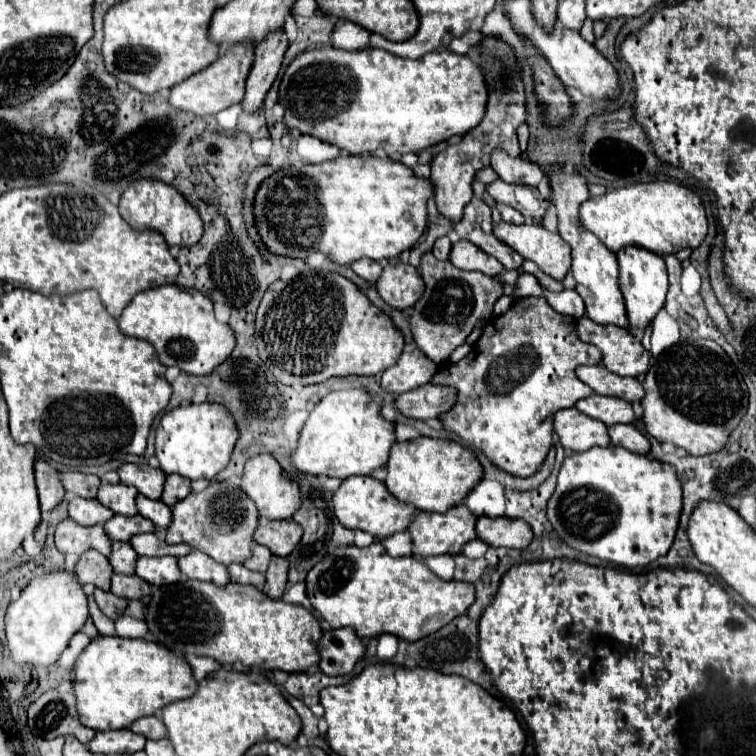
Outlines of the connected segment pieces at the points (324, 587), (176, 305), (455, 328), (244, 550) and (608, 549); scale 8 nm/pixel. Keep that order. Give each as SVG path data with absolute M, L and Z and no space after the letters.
M375 541L369 547L355 547L345 545L337 547L331 555L327 555L323 561L319 561L309 573L307 573L307 595L311 599L313 609L319 611L319 615L333 627L355 627L359 637L377 637L381 633L397 635L405 641L417 641L421 637L427 637L447 623L451 623L455 617L463 615L469 605L475 601L475 587L471 583L463 581L443 581L439 579L421 559L417 557L389 557L383 543Z
M161 285L137 293L121 313L119 327L129 337L149 341L163 365L175 365L191 375L211 373L231 355L235 347L233 329L227 323L217 321L213 315L213 301L197 289L193 293L179 285Z
M433 253L423 255L419 271L425 281L425 293L415 303L413 315L409 319L413 327L413 339L431 361L443 365L449 361L449 355L465 343L481 319L493 317L493 305L503 295L505 283L485 277L477 271L457 269L449 261L435 259Z
M219 481L199 493L189 493L183 501L173 505L173 521L167 527L165 541L169 541L171 545L187 543L223 565L243 563L251 557L251 543L257 523L257 507L253 505L253 501L249 501L249 497L245 497L241 487Z
M611 445L565 457L547 519L569 547L633 569L645 567L669 551L681 511L681 481L669 463Z

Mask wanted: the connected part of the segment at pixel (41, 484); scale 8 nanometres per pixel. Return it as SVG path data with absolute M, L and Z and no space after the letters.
M39 459L35 463L35 479L37 479L37 489L39 489L39 501L41 501L41 511L51 511L57 507L65 495L65 489L61 485L59 471L51 467L47 461Z

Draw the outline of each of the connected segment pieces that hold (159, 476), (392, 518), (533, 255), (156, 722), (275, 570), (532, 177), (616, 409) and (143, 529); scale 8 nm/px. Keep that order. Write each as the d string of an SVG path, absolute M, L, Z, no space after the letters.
M125 463L119 467L121 483L137 487L139 493L143 493L149 499L159 499L163 493L165 485L165 473L161 473L159 467L151 465L135 465L135 463Z
M353 475L341 483L341 487L333 495L333 507L339 523L347 529L361 529L371 533L373 537L389 537L393 533L405 531L409 521L417 513L417 507L397 501L387 489L383 481L377 481L371 475Z
M497 223L495 237L515 249L523 259L531 259L537 267L551 275L555 281L563 281L571 267L571 249L561 241L559 233L551 233L541 225L513 225Z
M151 715L151 717L141 717L137 719L133 725L131 725L131 731L133 733L141 733L145 735L147 739L163 739L167 735L167 729L165 729L165 723Z
M273 557L265 573L267 583L263 587L263 593L269 595L271 599L281 599L287 585L287 571L289 571L289 561L285 557Z
M497 149L491 155L491 167L497 175L507 183L525 183L537 187L539 181L545 177L537 163L531 163L523 157L509 157L505 151Z
M593 393L591 397L585 397L577 401L575 405L579 411L587 413L589 417L595 417L603 421L605 425L615 425L615 423L633 423L635 413L631 403L617 399L617 397L603 397Z
M115 515L103 527L105 527L105 533L113 541L129 541L137 533L153 533L157 529L149 519L145 519L141 515L133 515L133 517Z

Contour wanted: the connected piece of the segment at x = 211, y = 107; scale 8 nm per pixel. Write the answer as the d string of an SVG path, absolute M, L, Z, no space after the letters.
M227 45L221 57L207 69L191 75L183 83L175 85L169 95L169 103L183 111L193 111L195 115L213 115L231 105L237 105L245 95L245 77L249 75L249 65L253 65L253 55L249 53L253 45Z

